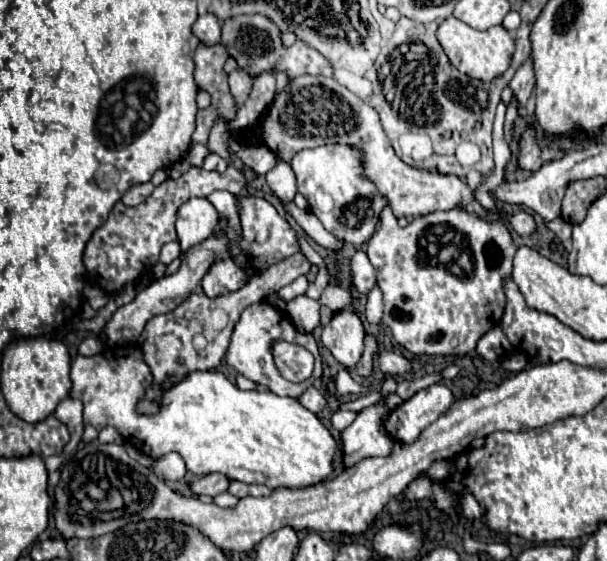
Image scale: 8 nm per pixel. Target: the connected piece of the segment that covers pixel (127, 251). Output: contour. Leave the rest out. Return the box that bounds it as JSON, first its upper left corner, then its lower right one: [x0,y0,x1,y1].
[84,165,256,293]

